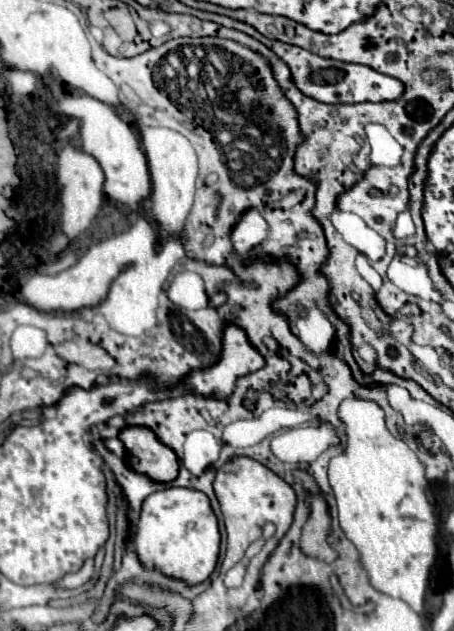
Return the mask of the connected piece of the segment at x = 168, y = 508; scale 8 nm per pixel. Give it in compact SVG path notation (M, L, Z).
M167 487L151 493L141 505L133 543L143 567L175 569L175 579L183 579L187 585L203 583L213 573L219 555L217 517L209 497L187 487Z

